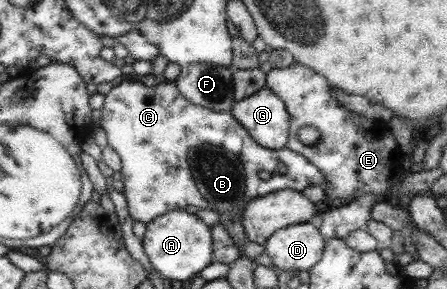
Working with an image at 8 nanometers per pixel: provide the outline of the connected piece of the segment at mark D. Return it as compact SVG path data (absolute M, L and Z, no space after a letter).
M301 223L277 230L262 246L275 271L308 272L320 261L323 244L317 228Z

